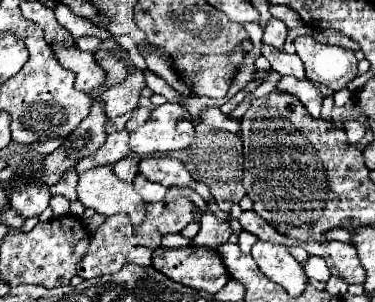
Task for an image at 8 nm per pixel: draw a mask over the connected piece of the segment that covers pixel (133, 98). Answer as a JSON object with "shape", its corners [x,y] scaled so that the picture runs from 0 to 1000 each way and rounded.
{"shape":[[[315,159],[315,166],[304,166],[304,185],[336,205],[347,245],[341,245],[336,272],[309,278],[309,285],[288,291],[288,305],[272,311],[277,344],[283,344],[283,377],[288,377],[288,391],[309,391],[309,384],[320,384],[320,377],[336,377],[336,371],[357,364],[357,358],[368,351],[373,298],[389,285],[384,245],[379,245],[379,232],[373,232],[368,219],[357,219],[341,166]]]}

